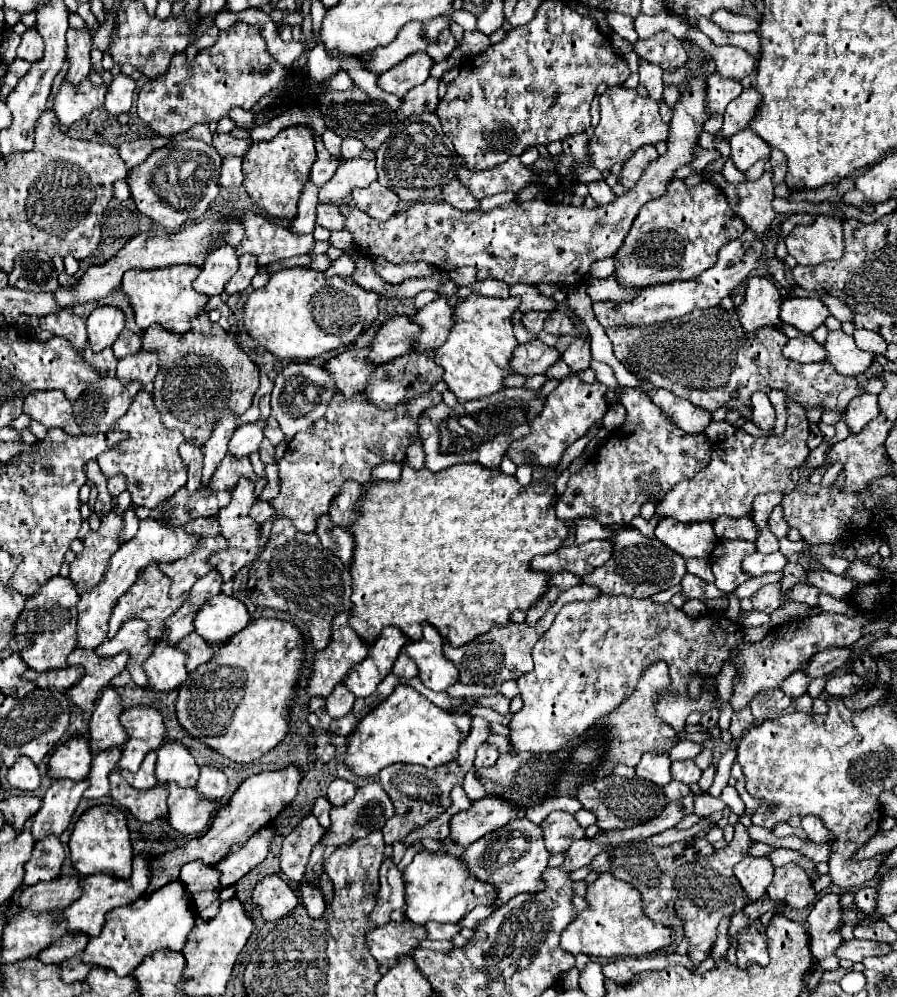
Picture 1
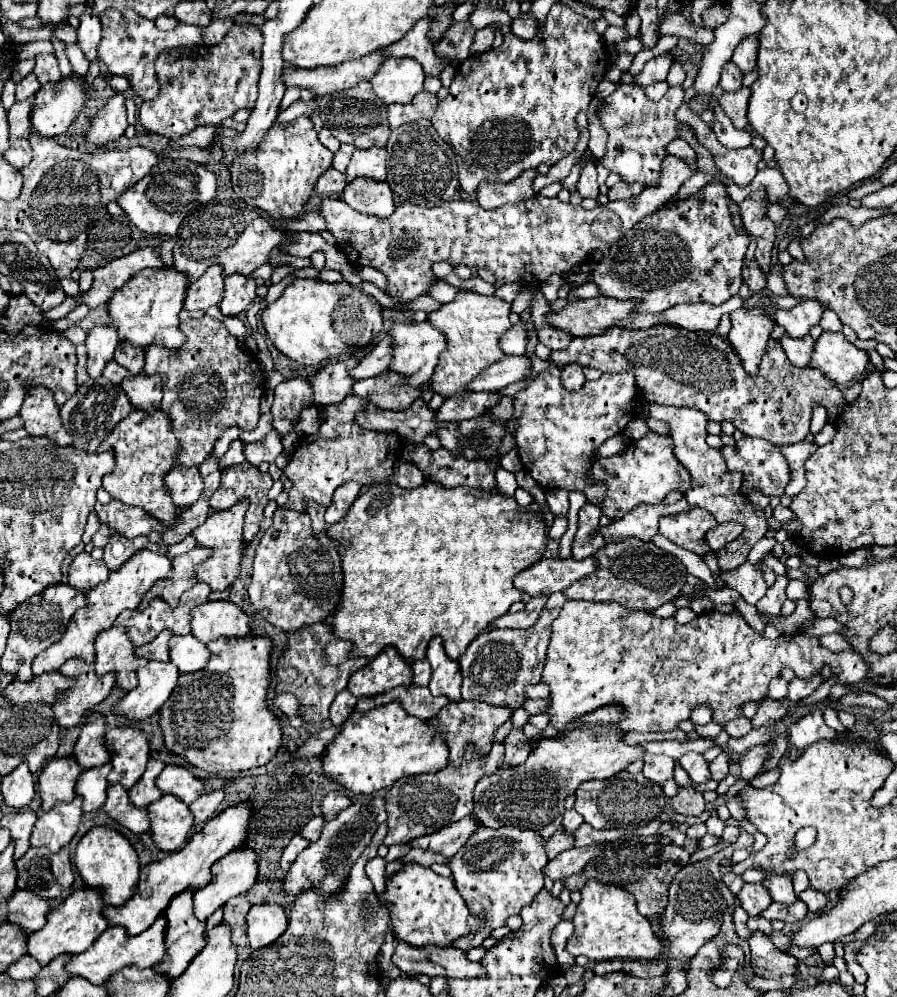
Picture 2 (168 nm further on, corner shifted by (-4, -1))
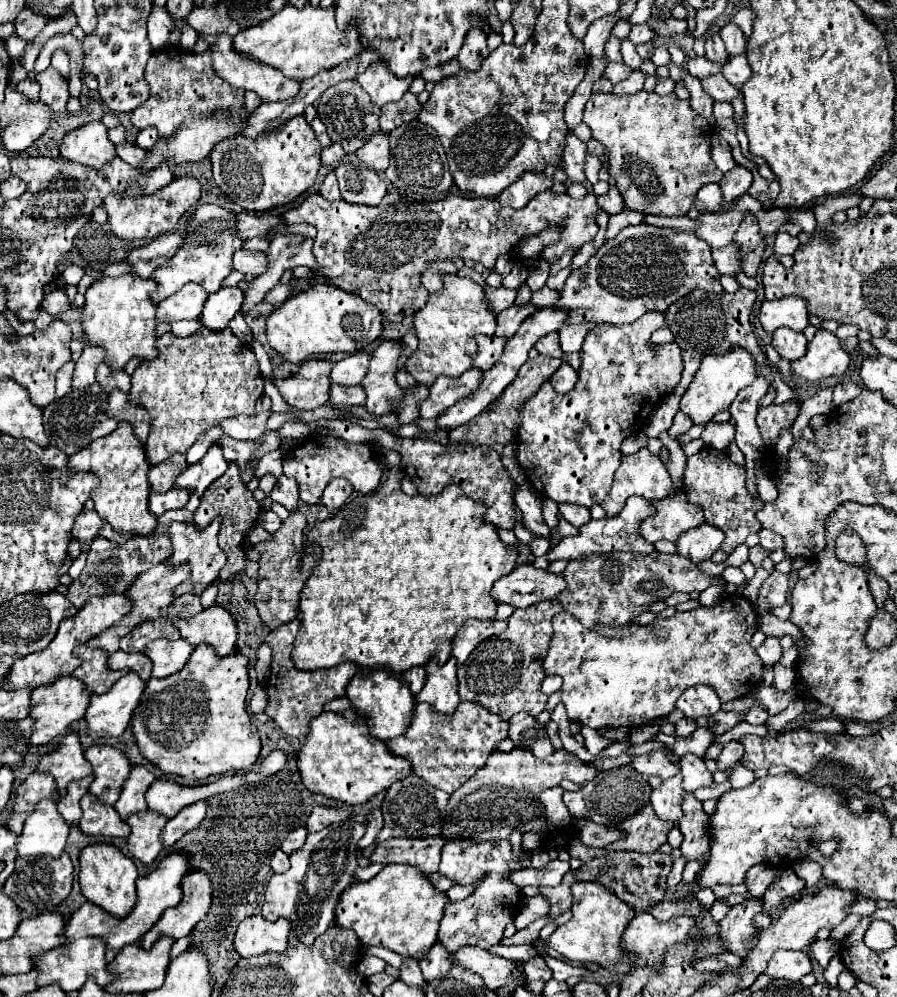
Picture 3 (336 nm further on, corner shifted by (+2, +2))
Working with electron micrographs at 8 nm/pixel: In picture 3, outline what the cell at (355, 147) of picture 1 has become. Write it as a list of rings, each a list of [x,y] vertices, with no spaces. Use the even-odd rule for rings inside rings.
[[[332,143],[330,147],[326,147],[326,149],[322,151],[322,163],[324,163],[326,167],[336,167],[344,155],[346,155],[346,153],[344,153],[342,145]]]

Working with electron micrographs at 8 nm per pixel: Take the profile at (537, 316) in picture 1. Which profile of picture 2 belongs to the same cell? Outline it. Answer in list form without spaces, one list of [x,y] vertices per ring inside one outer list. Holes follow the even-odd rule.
[[[518,322],[516,326],[512,326],[502,338],[500,338],[500,350],[506,356],[522,356],[526,352],[526,330],[524,324]]]

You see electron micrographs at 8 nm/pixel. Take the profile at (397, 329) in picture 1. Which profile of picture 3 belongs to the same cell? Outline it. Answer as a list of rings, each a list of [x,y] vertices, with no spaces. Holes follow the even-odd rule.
[[[354,353],[338,361],[332,369],[332,383],[338,385],[360,385],[362,377],[366,377],[366,369],[370,367],[370,353]]]

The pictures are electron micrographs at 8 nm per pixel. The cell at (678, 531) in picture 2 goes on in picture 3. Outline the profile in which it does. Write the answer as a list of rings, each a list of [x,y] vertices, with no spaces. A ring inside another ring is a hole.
[[[684,493],[660,499],[654,505],[656,505],[656,515],[648,517],[640,525],[642,537],[650,543],[656,543],[660,539],[678,541],[682,533],[704,523],[702,509],[698,505],[688,503]]]

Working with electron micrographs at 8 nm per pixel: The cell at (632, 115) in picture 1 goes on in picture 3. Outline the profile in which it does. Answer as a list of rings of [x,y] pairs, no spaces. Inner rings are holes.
[[[646,91],[630,97],[594,93],[586,103],[583,121],[608,151],[608,171],[624,195],[626,209],[680,217],[688,213],[702,185],[722,179],[722,171],[710,159],[708,123],[674,93],[664,97]]]

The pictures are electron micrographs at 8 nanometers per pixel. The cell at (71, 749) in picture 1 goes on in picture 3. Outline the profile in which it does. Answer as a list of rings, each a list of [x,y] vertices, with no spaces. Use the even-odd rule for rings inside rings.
[[[34,771],[16,791],[14,815],[6,823],[8,829],[12,833],[20,833],[26,817],[30,817],[42,799],[58,799],[58,785],[54,785],[54,777],[50,777],[50,773]]]

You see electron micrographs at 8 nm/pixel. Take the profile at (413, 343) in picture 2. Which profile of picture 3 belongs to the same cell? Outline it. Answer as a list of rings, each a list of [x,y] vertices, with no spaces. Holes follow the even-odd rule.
[[[384,339],[376,347],[370,369],[362,381],[366,391],[366,409],[372,415],[390,413],[396,403],[404,399],[404,389],[396,383],[396,365],[404,351],[404,343],[396,339]]]

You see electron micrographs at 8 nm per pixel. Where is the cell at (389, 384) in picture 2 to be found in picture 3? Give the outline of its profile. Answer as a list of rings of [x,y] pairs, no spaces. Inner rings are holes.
[[[332,385],[330,387],[330,401],[328,405],[336,407],[350,407],[350,405],[364,405],[366,393],[362,385],[356,387],[344,387],[344,385]]]

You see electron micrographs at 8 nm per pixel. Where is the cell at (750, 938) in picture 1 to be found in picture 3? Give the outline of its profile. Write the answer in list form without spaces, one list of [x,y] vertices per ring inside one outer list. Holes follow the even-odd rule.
[[[778,950],[768,961],[764,974],[774,979],[798,981],[812,971],[812,961],[804,951]]]

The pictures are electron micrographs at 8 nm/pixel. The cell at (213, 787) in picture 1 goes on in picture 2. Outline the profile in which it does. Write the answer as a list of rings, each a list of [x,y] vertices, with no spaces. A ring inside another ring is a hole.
[[[214,790],[214,792],[208,792],[206,796],[200,796],[196,802],[192,802],[188,808],[190,808],[192,816],[194,816],[194,826],[200,826],[206,820],[210,820],[222,800],[224,800],[224,792]]]

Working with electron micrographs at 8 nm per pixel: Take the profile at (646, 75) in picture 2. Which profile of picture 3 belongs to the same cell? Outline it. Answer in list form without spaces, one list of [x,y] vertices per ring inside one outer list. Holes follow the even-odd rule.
[[[636,69],[636,71],[632,71],[632,73],[630,73],[630,77],[628,77],[626,81],[616,83],[616,85],[614,85],[614,89],[612,89],[612,93],[618,93],[618,95],[638,93],[638,91],[642,91],[644,81],[646,81],[646,73],[644,73],[644,71],[640,71],[640,69]]]

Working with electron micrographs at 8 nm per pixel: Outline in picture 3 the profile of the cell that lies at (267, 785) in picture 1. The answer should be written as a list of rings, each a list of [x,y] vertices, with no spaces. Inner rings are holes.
[[[180,851],[180,853],[170,853],[166,855],[160,865],[144,875],[144,877],[138,877],[138,901],[132,909],[130,915],[118,919],[110,913],[106,913],[102,907],[98,905],[92,905],[90,901],[86,901],[70,919],[70,923],[66,925],[64,933],[66,937],[72,941],[72,939],[80,939],[80,937],[106,937],[106,943],[108,943],[108,949],[106,949],[106,959],[112,961],[114,955],[122,949],[122,945],[130,945],[134,941],[138,941],[158,919],[160,915],[168,909],[168,907],[174,907],[178,905],[178,901],[182,899],[182,877],[186,877],[186,873],[192,871],[192,865],[190,865],[190,855],[186,851]]]

